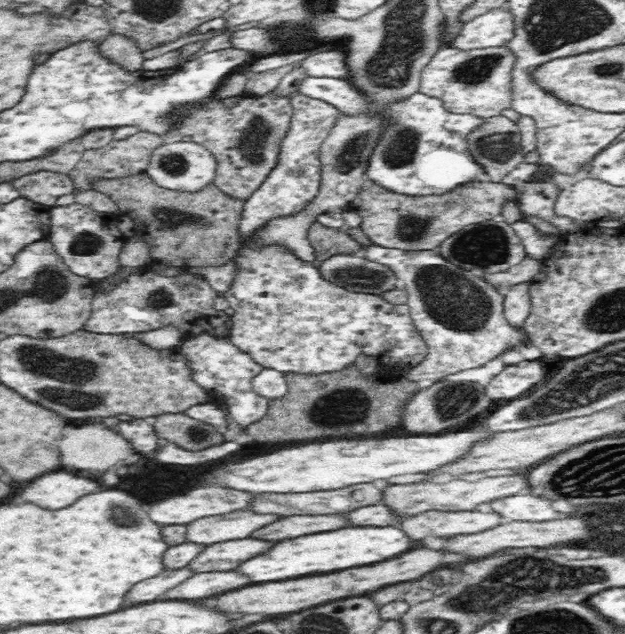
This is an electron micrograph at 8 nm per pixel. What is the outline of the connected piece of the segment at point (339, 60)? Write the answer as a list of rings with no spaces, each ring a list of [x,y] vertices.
[[[314,45],[314,54],[309,54],[303,60],[303,67],[309,77],[314,79],[352,79],[346,55],[339,50],[317,51]]]

